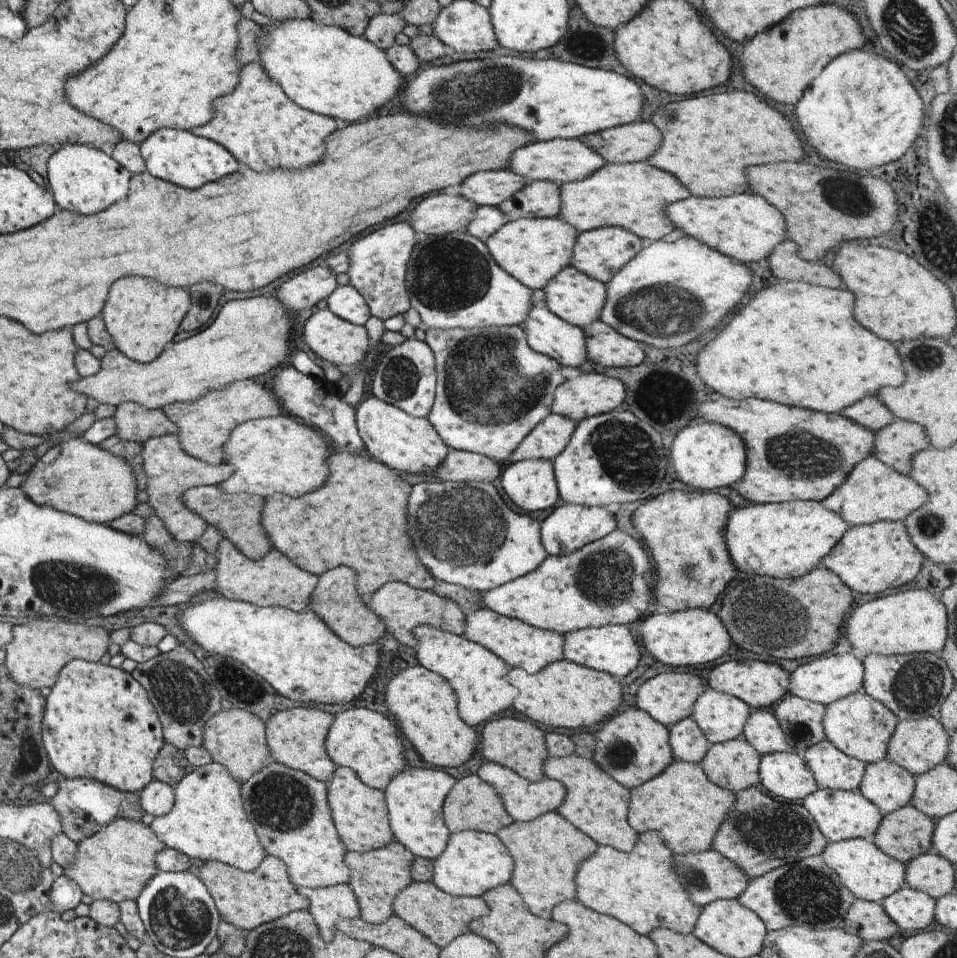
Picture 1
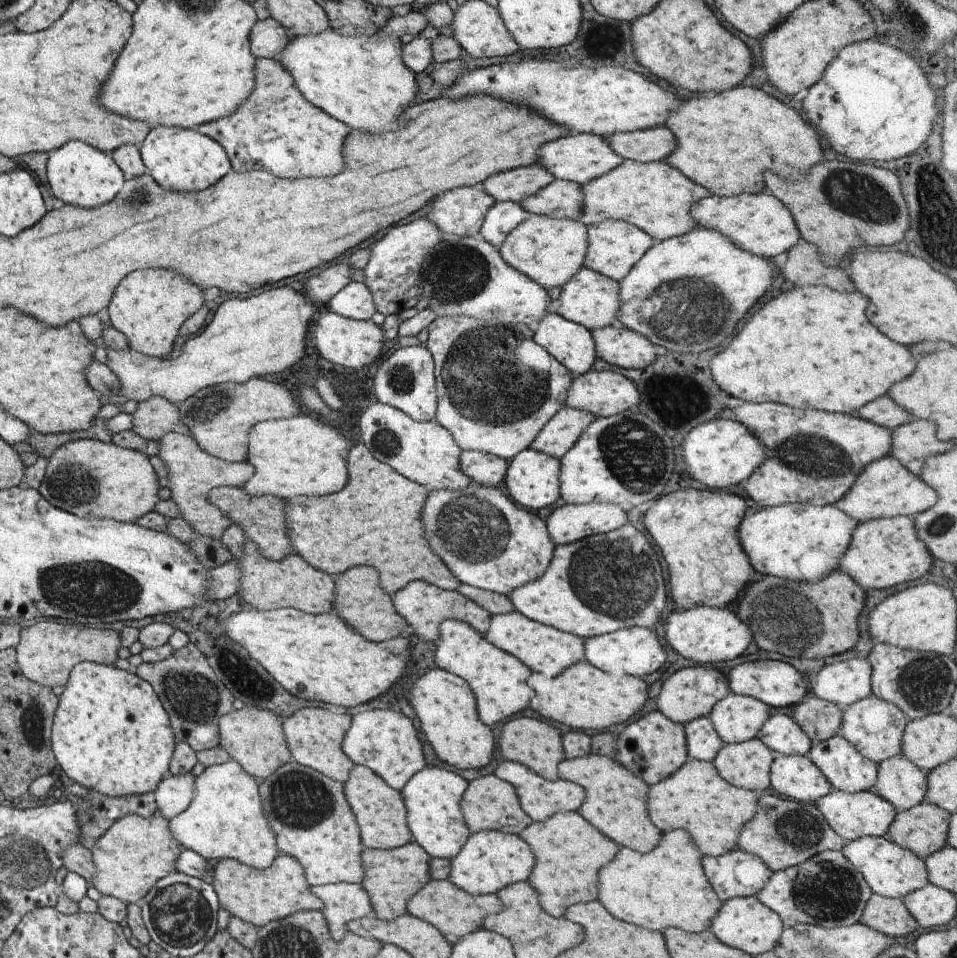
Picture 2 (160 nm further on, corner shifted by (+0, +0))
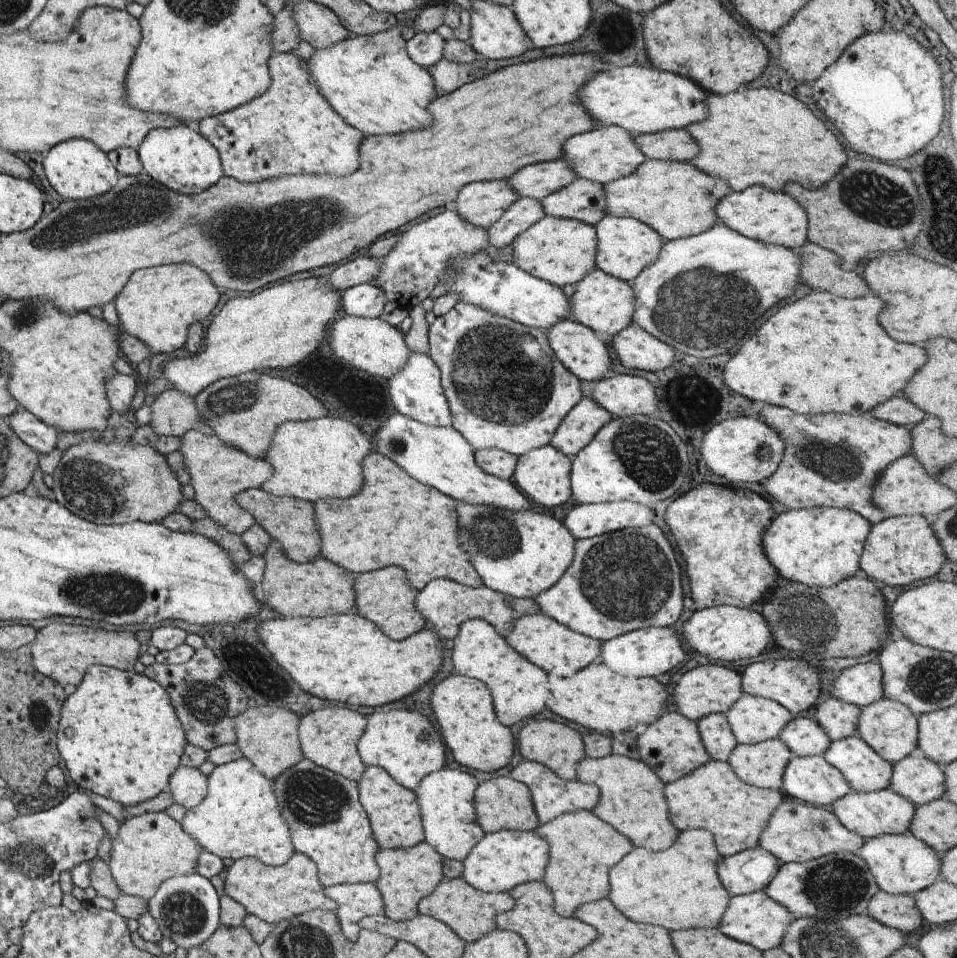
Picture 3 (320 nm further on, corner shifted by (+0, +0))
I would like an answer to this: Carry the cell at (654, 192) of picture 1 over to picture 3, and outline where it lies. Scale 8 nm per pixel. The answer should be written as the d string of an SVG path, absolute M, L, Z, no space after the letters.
M646 159L630 176L616 179L603 185L606 195L605 214L617 217L632 217L654 229L665 241L703 233L720 222L715 213L720 199L734 192L722 177L713 177L689 162L662 159Z

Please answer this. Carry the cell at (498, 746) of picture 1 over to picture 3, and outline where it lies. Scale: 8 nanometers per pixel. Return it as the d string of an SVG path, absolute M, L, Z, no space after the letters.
M530 719L529 723L520 730L516 742L517 754L527 758L528 761L542 763L564 780L571 781L577 778L577 766L586 757L582 736L578 734L578 730L564 724L564 722Z

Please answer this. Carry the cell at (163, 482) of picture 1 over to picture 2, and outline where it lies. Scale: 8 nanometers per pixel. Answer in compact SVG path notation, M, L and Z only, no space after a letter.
M168 432L158 441L158 455L166 463L172 500L180 511L180 516L196 530L200 536L220 538L233 522L209 502L209 493L214 487L242 487L248 478L254 476L254 466L250 462L230 463L216 456L208 455L197 444L191 434Z

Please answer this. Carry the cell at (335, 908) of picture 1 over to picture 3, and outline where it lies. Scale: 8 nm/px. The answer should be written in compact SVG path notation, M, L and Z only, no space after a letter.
M342 883L325 887L327 897L337 902L343 935L355 941L360 934L359 920L370 915L384 914L382 893L374 883Z

